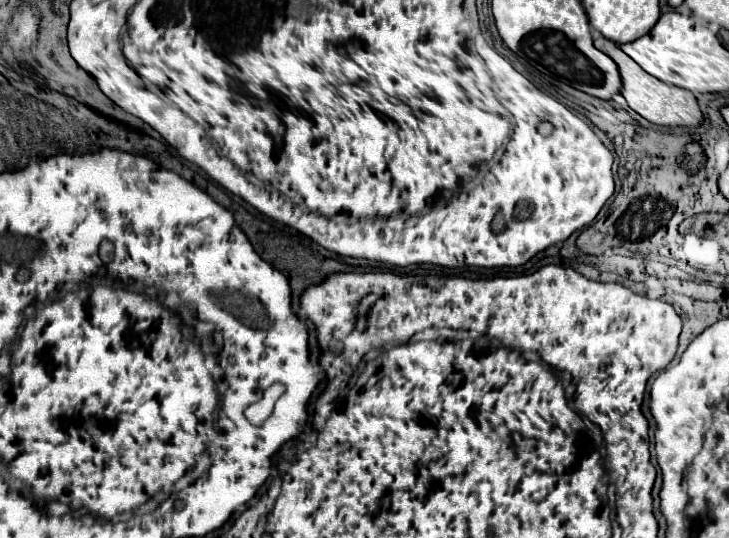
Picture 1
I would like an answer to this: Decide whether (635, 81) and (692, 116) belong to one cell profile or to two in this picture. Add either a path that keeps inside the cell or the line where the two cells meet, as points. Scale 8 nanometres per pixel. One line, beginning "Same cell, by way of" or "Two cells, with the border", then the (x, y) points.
Same cell, by way of (664, 98)

